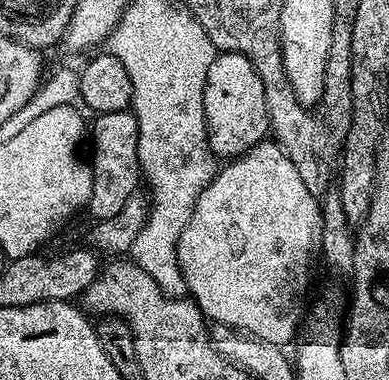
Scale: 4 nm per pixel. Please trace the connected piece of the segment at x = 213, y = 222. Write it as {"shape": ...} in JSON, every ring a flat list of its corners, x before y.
{"shape":[[270,138,264,139,262,144,253,146,244,156,236,156,224,164,227,165,224,168,222,165,216,171,209,186,205,186,205,190,197,198,197,202,193,206,193,214,189,218,185,230,181,230,181,238,177,242,177,258,181,266,183,280,187,283,187,292,190,299,194,300,196,306,203,311,204,317,208,321,216,320,217,323,224,324,227,328,236,328,237,331,243,332,239,334,246,334,256,340,264,340,267,344,287,346,291,339,293,339,292,341,296,339,297,331,300,329,301,317,305,312,303,295,306,294,307,283,311,280,311,263,317,260,321,252,319,243,323,229,323,210,320,201,305,186,305,182,301,182,301,174,297,174,297,166,293,166,293,162,287,157,285,150,281,150,281,146]]}

